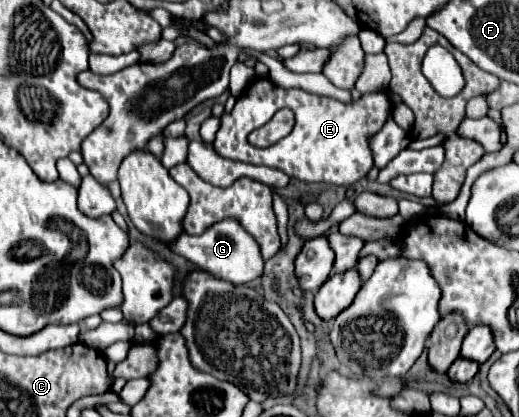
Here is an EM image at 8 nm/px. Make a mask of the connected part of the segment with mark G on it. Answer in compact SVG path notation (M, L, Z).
M236 219L218 221L218 223L210 225L210 229L206 229L202 235L182 233L170 245L170 249L174 253L186 257L188 261L200 265L202 269L210 271L218 279L230 281L234 285L252 283L252 281L260 279L262 273L264 273L264 259L262 259L258 241L254 241L254 237L250 237L250 233L246 233L246 229L242 229L242 225Z

